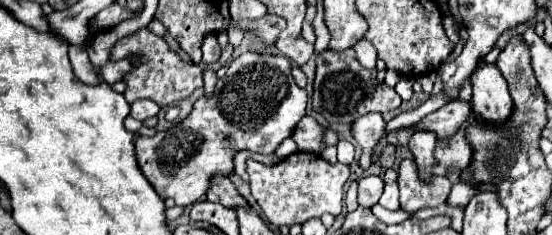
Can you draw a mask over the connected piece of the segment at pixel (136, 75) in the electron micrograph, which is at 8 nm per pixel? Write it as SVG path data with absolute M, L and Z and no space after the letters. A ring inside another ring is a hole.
M137 30L125 38L119 38L115 42L115 46L111 48L109 58L123 60L123 58L127 58L127 54L139 54L139 66L135 66L135 70L131 70L123 76L123 82L127 84L123 96L127 98L129 104L139 98L149 98L165 108L165 106L171 106L171 104L191 96L193 90L203 86L203 78L201 78L203 68L193 62L183 62L161 36L155 36L149 30Z

